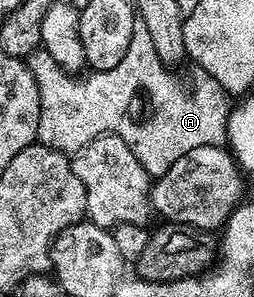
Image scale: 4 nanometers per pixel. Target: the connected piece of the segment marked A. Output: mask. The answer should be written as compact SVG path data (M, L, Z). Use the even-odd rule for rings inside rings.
M137 22L134 37L130 37L126 57L106 72L110 86L116 90L116 95L112 95L112 111L108 111L108 99L100 95L106 85L103 78L80 79L84 77L62 70L58 61L42 49L33 51L26 62L38 85L40 98L37 140L69 157L99 135L109 135L108 127L116 127L116 135L130 145L134 157L142 161L149 177L159 177L178 161L178 157L190 153L190 149L219 147L228 138L228 92L210 77L210 73L206 73L206 69L198 66L191 68L192 80L188 87L184 87L183 81L172 72L175 70L154 53L150 33L146 33L146 25L142 22ZM139 91L144 91L148 98L148 116L141 123L132 116L132 102Z

